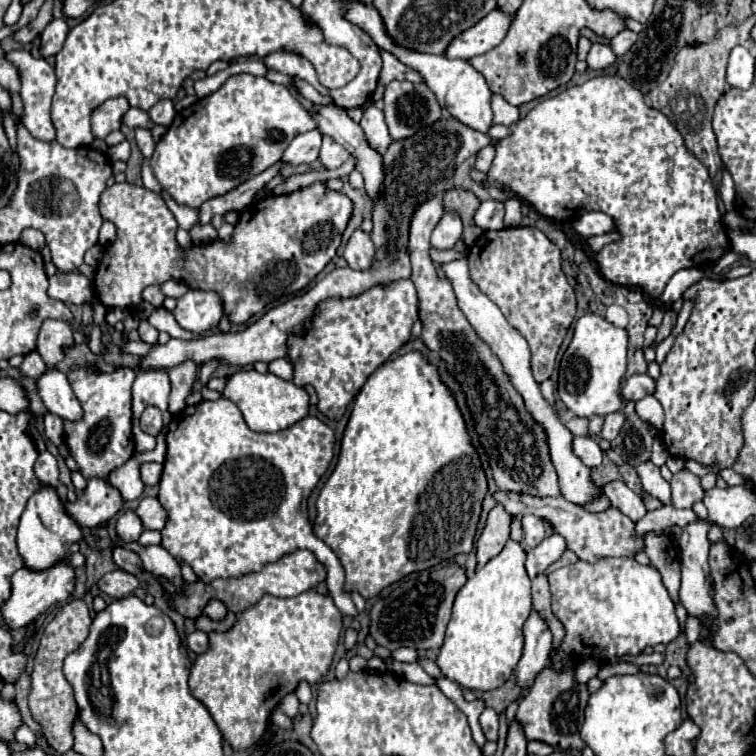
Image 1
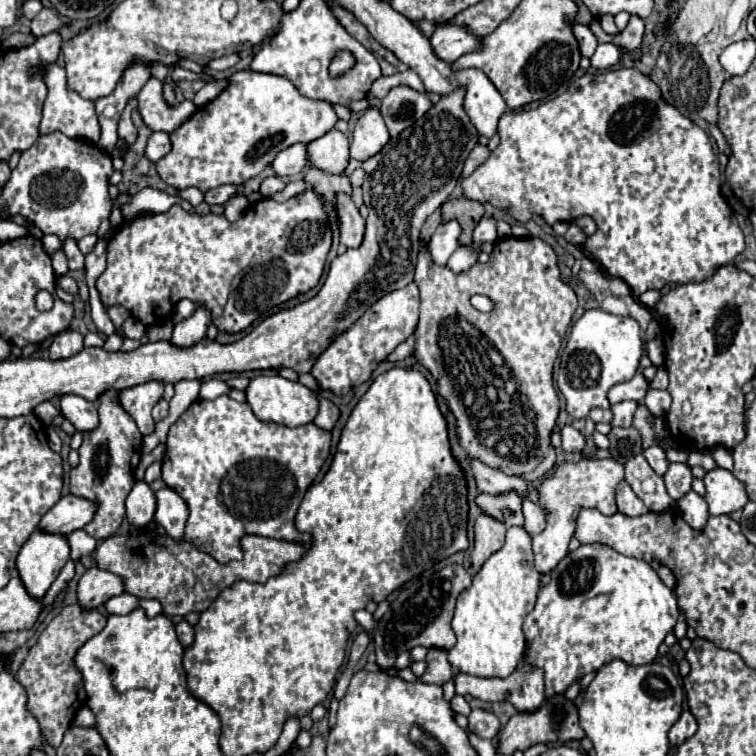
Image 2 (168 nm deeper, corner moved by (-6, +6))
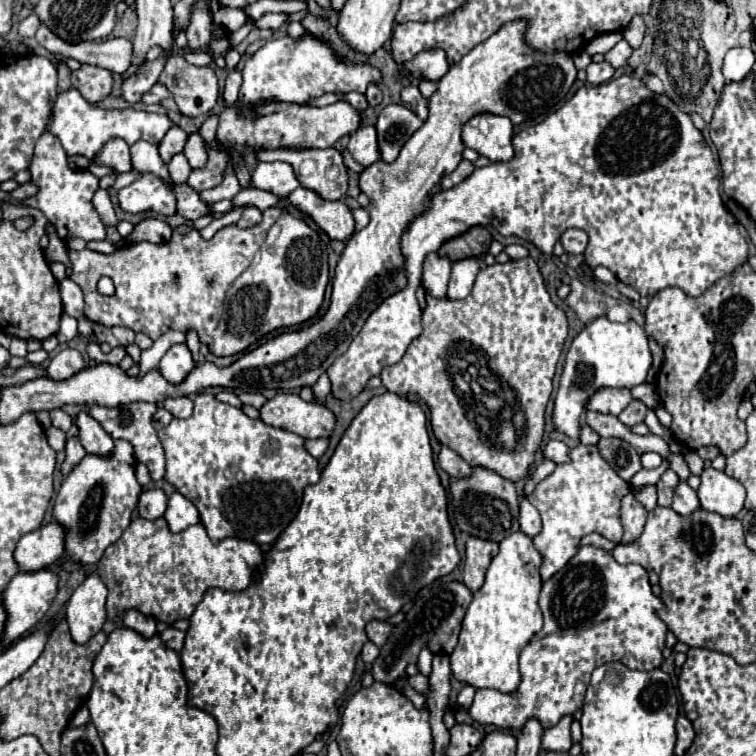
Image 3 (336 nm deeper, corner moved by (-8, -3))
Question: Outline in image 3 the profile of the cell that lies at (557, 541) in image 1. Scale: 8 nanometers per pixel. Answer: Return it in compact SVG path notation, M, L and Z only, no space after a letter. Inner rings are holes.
M578 444L570 450L570 462L558 464L556 470L546 476L528 496L530 504L534 504L542 516L542 532L534 536L534 546L542 554L542 580L554 576L578 552L580 540L592 532L598 532L616 544L620 542L620 500L628 492L628 482L624 482L608 466L608 462L604 462L598 446Z

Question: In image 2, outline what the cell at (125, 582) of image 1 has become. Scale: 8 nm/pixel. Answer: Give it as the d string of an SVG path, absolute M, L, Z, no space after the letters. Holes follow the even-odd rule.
M98 567L88 569L78 583L78 603L82 607L98 607L106 603L110 597L122 593L124 593L122 577Z

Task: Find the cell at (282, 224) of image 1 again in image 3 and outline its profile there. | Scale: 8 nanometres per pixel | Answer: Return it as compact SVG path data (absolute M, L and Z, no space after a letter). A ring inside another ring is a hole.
M282 208L264 210L264 220L252 228L226 226L214 234L212 240L202 240L196 228L176 228L170 242L164 244L128 244L116 254L100 254L94 250L74 252L66 246L72 274L70 278L82 288L86 310L84 316L102 326L124 326L158 340L168 330L196 330L200 342L210 348L214 356L234 356L248 350L262 336L308 322L314 318L324 302L328 284L328 252L320 244L320 236L300 218L294 218ZM100 276L112 278L116 294L106 298L96 292Z

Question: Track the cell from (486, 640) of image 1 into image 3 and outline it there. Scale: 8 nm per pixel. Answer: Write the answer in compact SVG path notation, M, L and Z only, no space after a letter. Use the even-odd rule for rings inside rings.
M524 532L510 534L500 542L498 554L492 558L492 564L486 572L484 586L474 592L474 600L466 610L462 632L458 646L450 654L450 668L452 676L464 684L470 684L474 688L494 688L498 692L510 694L520 686L520 672L518 672L518 656L522 648L542 630L542 612L538 608L538 594L540 594L540 574L538 568L542 564L542 556L532 544L532 538Z

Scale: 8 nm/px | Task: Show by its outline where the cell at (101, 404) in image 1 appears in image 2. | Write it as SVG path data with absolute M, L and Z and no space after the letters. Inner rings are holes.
M114 389L102 393L98 401L100 423L96 429L82 433L82 447L78 451L80 463L70 473L70 493L98 503L96 517L84 527L84 531L102 541L116 533L124 519L124 501L134 487L134 469L142 457L142 433L138 433L134 419L122 409L122 405L118 405L118 393L114 393Z

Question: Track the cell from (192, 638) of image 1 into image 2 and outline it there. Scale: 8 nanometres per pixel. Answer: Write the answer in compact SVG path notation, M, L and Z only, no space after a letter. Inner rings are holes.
M180 621L180 623L176 625L176 635L178 635L178 639L180 639L180 643L182 643L184 647L190 647L190 645L194 643L194 627L188 625L186 621Z

